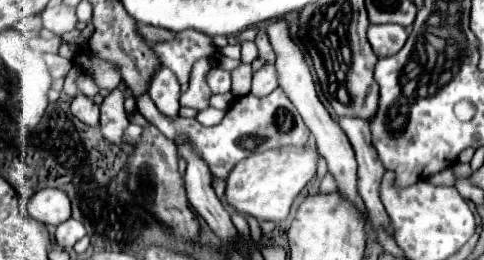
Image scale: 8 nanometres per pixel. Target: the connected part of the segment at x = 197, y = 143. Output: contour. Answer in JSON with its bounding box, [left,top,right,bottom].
[138,88,308,178]

